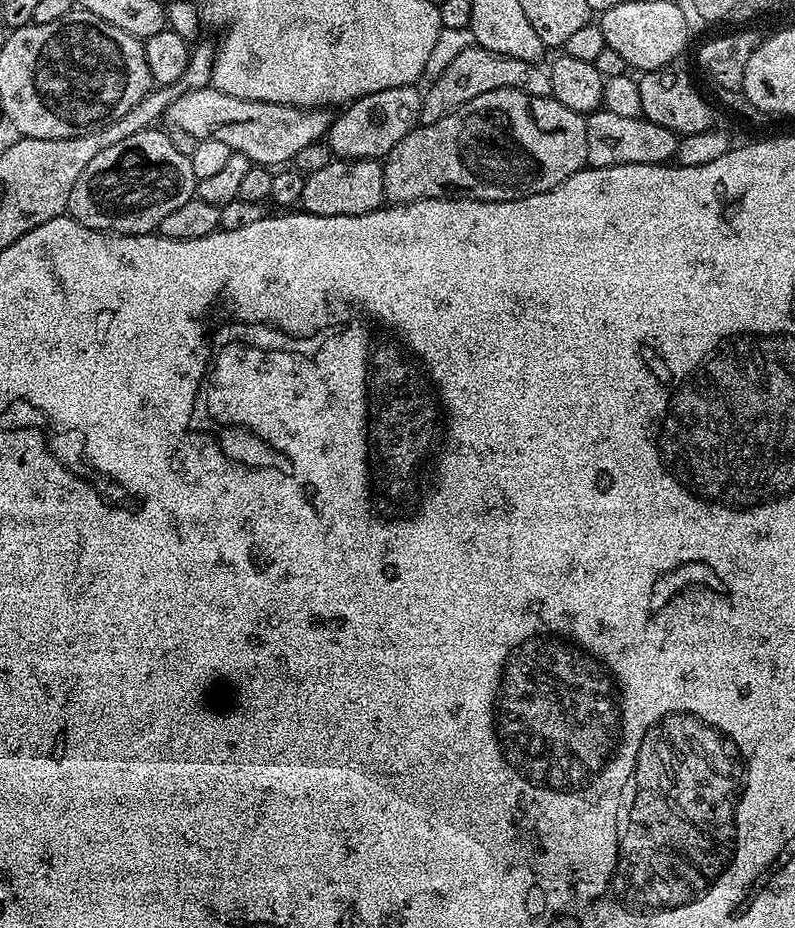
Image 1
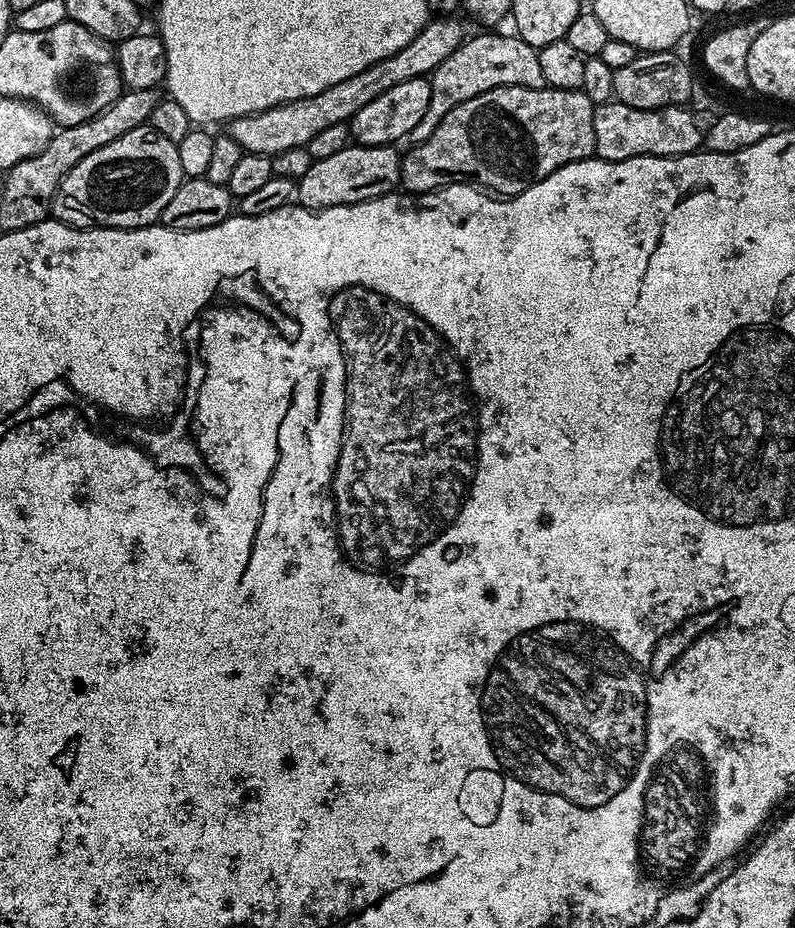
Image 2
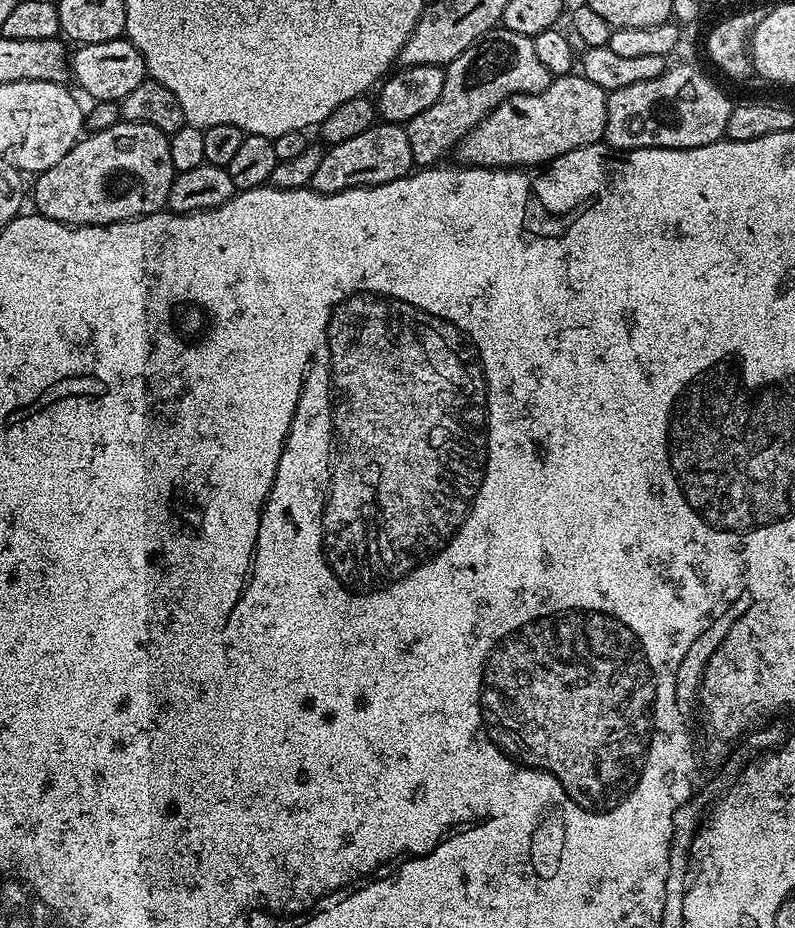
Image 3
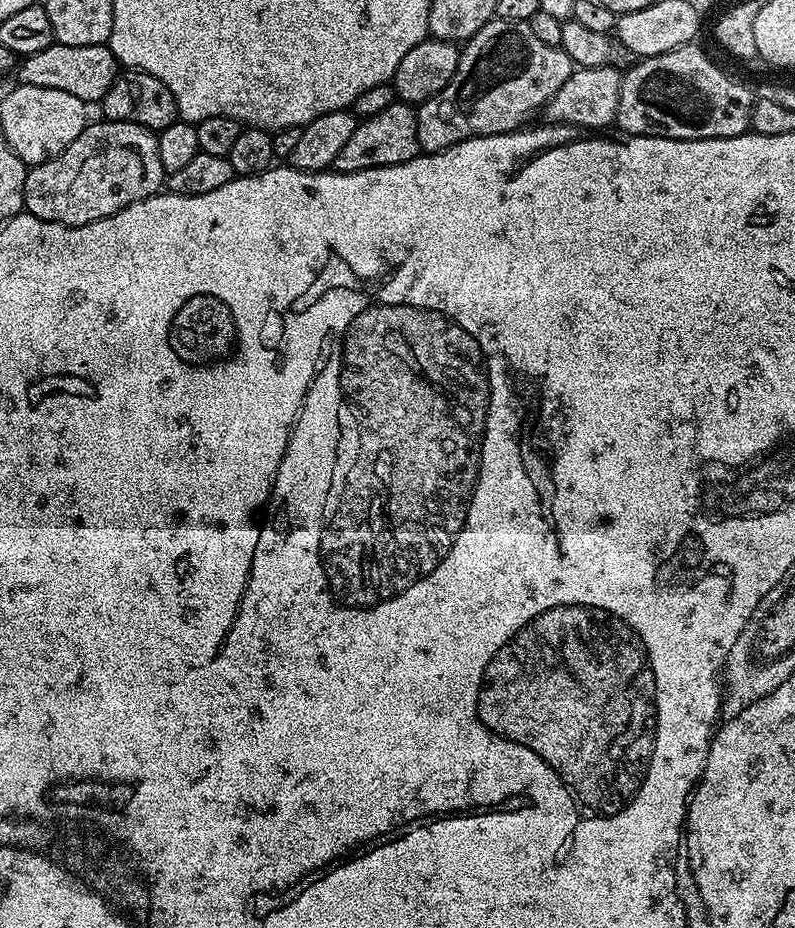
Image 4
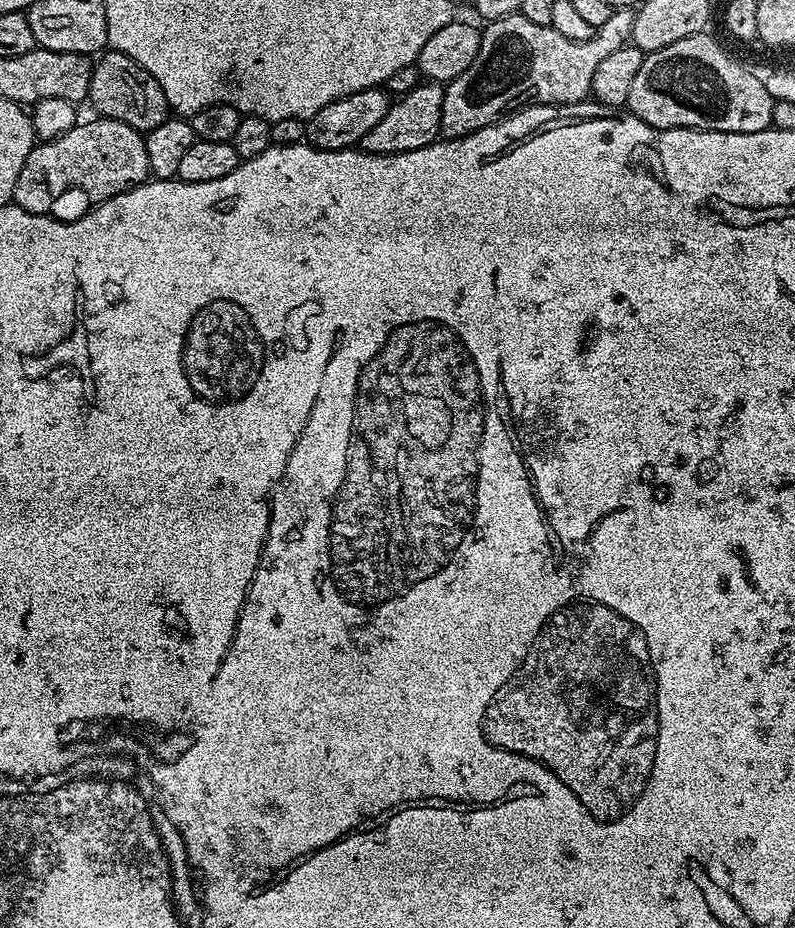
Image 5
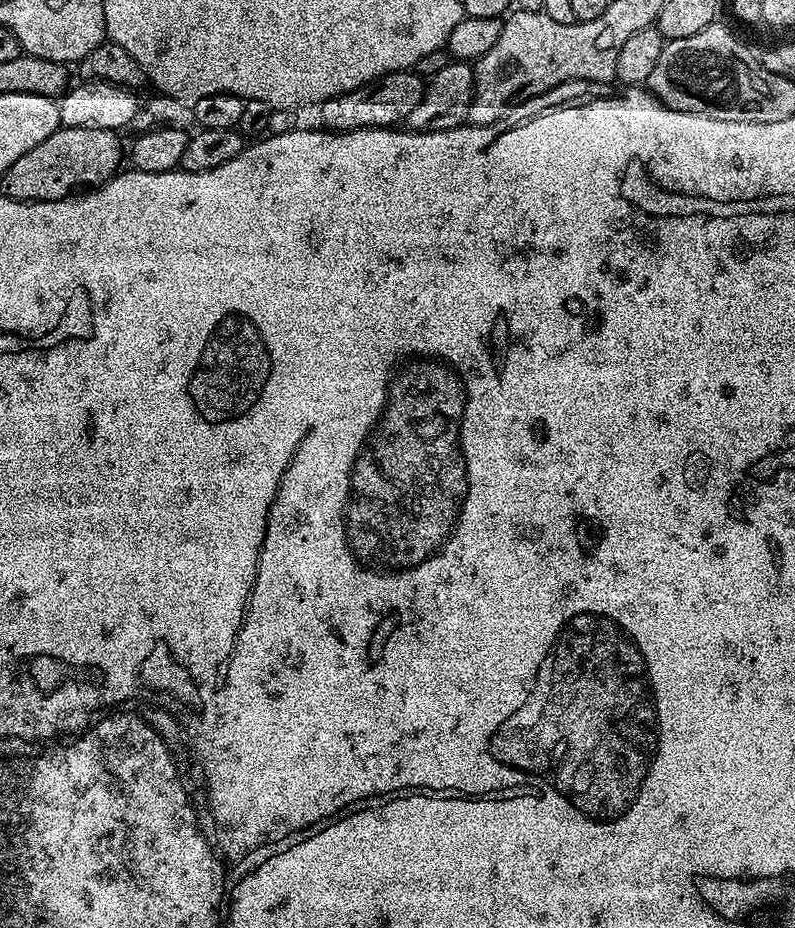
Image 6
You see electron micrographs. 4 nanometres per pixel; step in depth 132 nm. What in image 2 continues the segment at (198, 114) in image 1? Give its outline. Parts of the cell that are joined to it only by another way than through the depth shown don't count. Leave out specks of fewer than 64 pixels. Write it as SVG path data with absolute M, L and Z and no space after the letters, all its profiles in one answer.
M432 18L408 46L404 46L384 61L376 62L368 69L354 74L354 78L346 78L346 82L330 86L330 90L322 90L322 94L298 98L294 102L279 104L265 112L255 112L237 120L229 120L226 124L226 135L234 138L234 142L238 142L238 146L242 146L245 152L263 156L273 157L295 147L305 147L310 138L318 138L322 130L348 124L352 116L358 114L362 106L374 102L378 94L386 94L386 90L398 86L398 82L410 82L410 78L419 76L427 77L439 64L446 62L446 58L450 58L450 54L454 54L454 50L458 50L458 46L466 39L466 31L464 32L458 21L456 18Z

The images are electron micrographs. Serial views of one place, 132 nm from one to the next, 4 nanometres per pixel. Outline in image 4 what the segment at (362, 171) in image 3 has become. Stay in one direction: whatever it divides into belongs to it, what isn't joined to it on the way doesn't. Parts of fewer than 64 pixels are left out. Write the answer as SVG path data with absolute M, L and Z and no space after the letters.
M397 102L386 106L382 114L374 114L357 123L354 134L350 134L350 139L346 141L346 146L342 146L338 158L334 158L332 168L337 172L357 172L378 166L398 166L402 162L410 162L418 155L421 155L421 151L416 108Z

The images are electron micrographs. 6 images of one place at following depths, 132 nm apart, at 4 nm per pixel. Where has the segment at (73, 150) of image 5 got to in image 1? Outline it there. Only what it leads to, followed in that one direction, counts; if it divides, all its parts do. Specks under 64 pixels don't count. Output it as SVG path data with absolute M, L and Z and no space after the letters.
M153 126L131 134L130 138L107 147L96 158L91 159L70 194L67 211L72 219L96 232L111 232L118 236L147 236L159 229L162 218L167 218L173 210L178 210L178 206L193 200L197 178L194 166L190 166L190 156L174 150L168 132L159 130L159 127Z

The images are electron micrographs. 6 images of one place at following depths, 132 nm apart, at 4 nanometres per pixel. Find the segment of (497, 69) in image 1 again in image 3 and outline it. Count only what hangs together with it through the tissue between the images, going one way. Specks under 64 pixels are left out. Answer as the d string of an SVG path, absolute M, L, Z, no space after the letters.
M497 27L476 43L471 44L454 62L446 65L442 94L430 110L422 110L406 125L410 138L410 154L413 165L436 166L441 163L440 156L453 151L486 114L495 110L503 100L511 96L538 94L550 86L553 77L534 51L531 36L514 34L514 30Z

